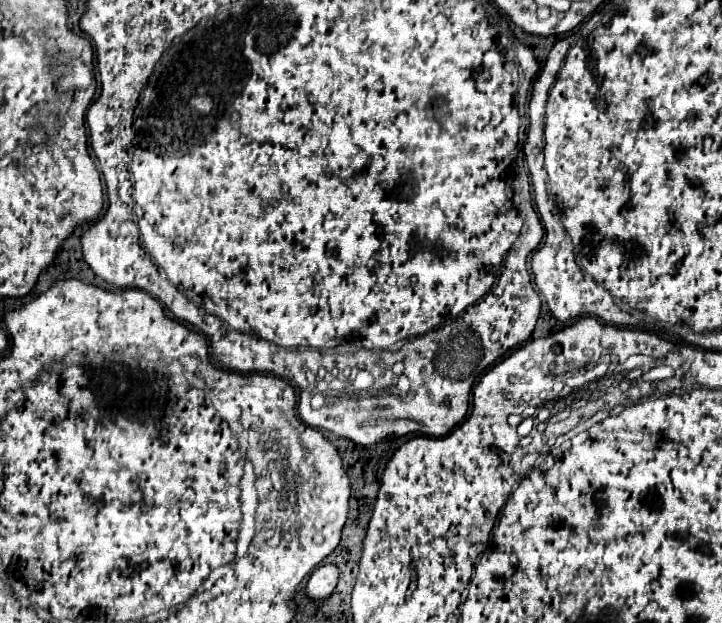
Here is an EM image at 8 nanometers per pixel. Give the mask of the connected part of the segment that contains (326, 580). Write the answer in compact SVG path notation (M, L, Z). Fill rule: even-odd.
M324 564L314 570L314 574L308 580L306 592L310 598L328 598L340 578L340 570L336 564Z

